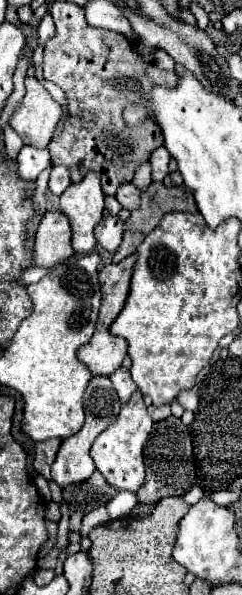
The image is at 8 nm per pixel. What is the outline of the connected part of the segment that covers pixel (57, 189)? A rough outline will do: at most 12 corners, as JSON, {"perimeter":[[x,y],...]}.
{"perimeter":[[52,166],[48,188],[60,196],[70,186],[68,168]]}

